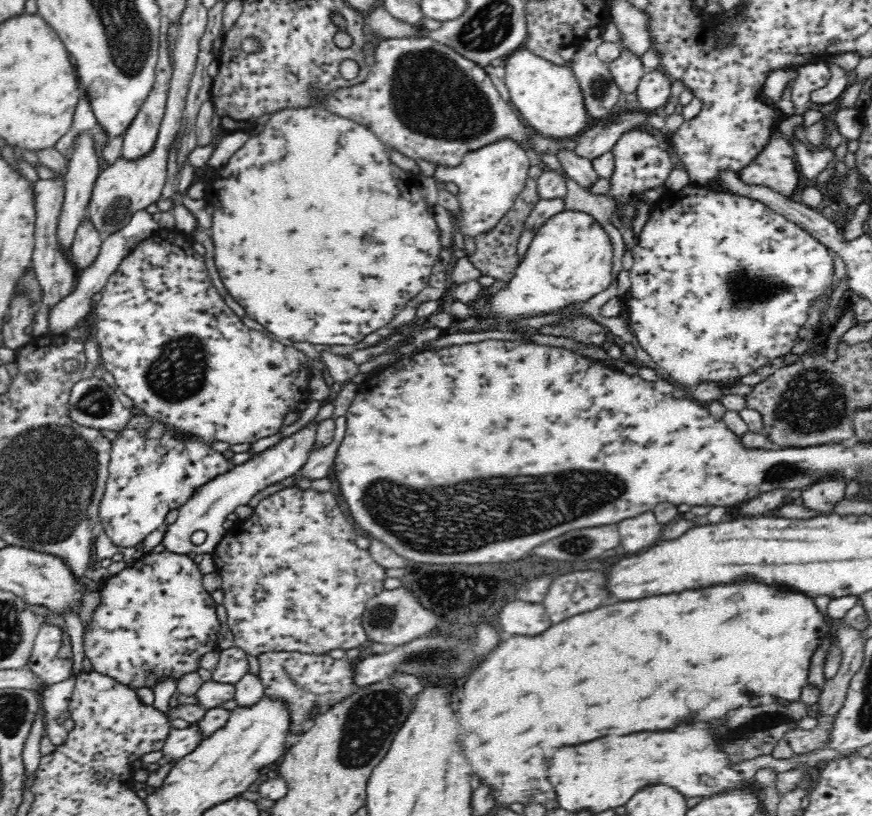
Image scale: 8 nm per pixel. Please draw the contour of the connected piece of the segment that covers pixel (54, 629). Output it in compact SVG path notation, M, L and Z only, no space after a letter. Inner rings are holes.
M52 624L41 625L27 667L35 672L47 685L67 679L73 674L74 659L59 659L64 630Z

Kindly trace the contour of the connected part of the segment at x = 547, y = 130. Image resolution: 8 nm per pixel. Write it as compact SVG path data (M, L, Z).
M524 47L506 56L502 65L513 107L535 132L554 139L576 138L592 125L587 119L581 86L570 67L554 64Z

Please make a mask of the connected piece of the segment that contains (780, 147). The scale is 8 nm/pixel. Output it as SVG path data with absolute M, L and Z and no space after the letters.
M774 126L770 132L770 140L766 146L754 157L754 160L737 172L738 179L746 185L758 185L768 187L782 196L791 199L797 190L800 190L800 175L795 159L795 146L791 140L785 137L781 128Z

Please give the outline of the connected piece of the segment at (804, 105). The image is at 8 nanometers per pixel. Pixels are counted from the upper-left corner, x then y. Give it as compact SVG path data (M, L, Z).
M823 61L810 62L797 67L797 77L791 89L791 100L796 109L796 115L803 115L811 105L811 94L819 88L824 88L832 78L829 65Z

